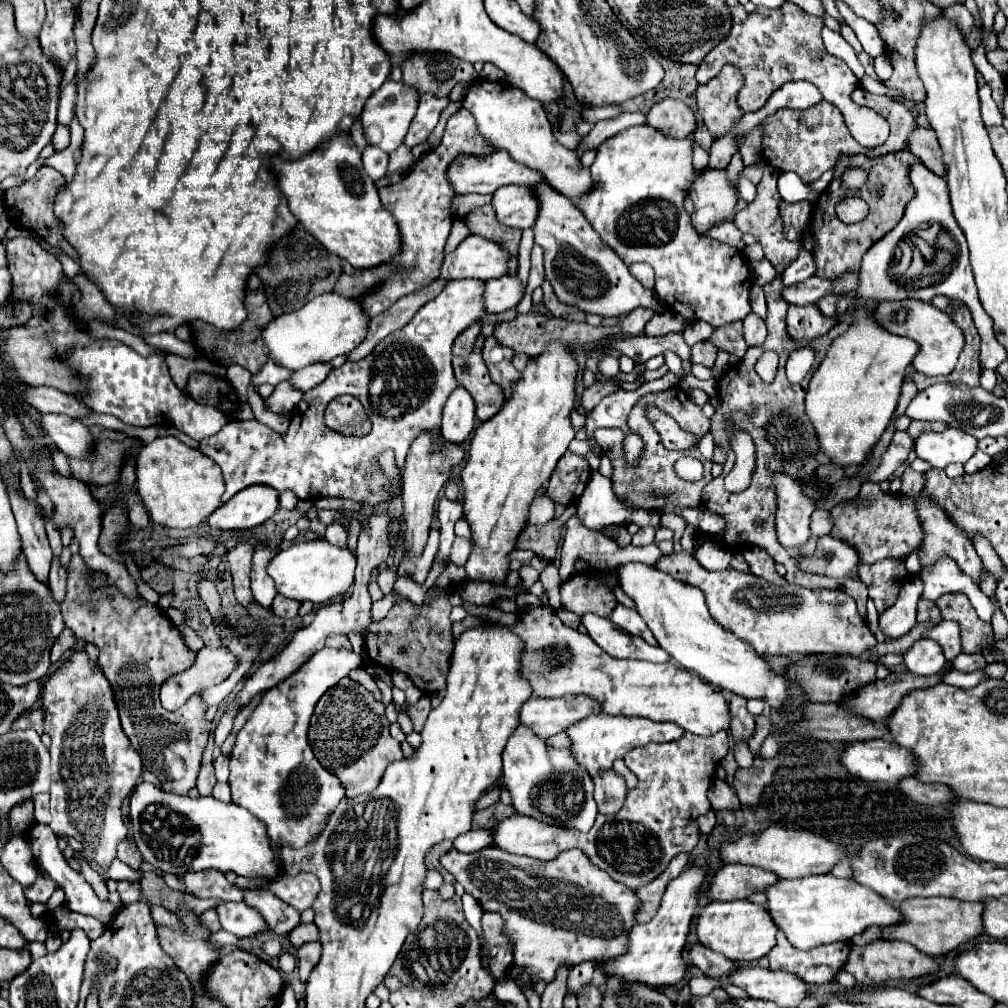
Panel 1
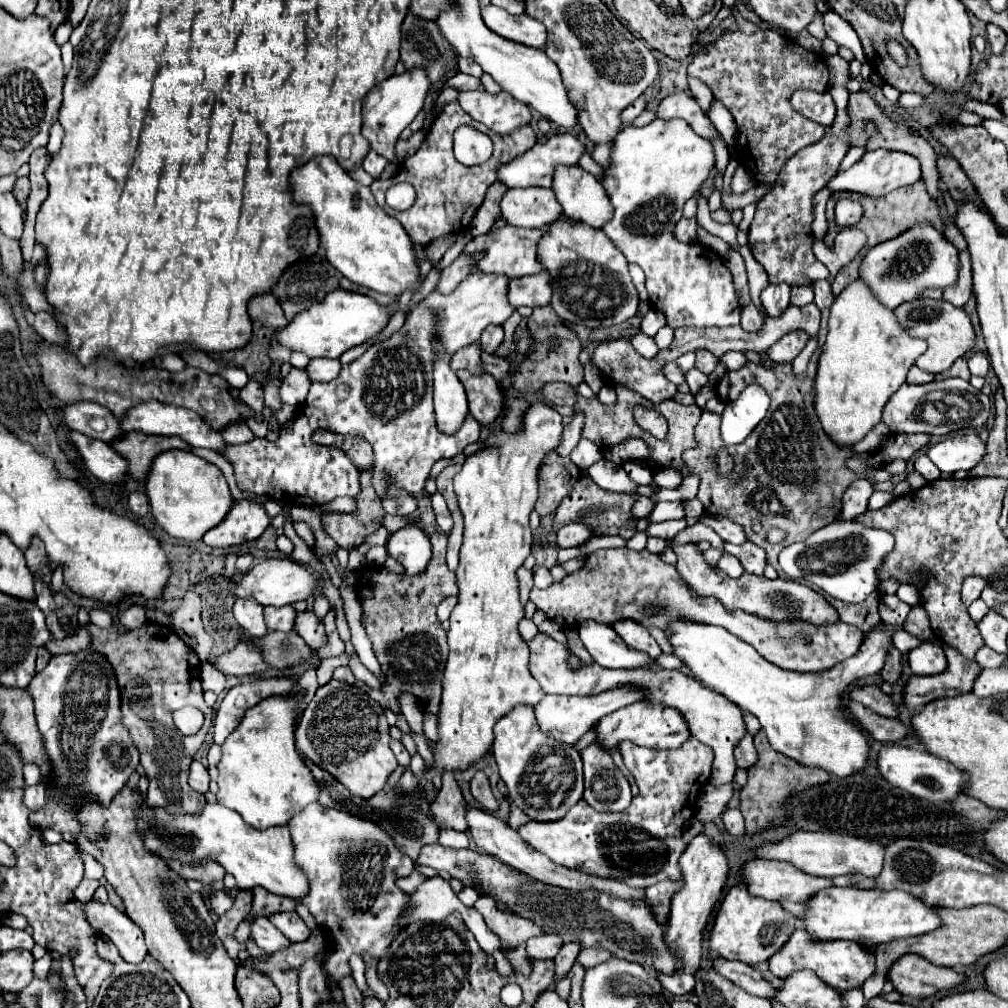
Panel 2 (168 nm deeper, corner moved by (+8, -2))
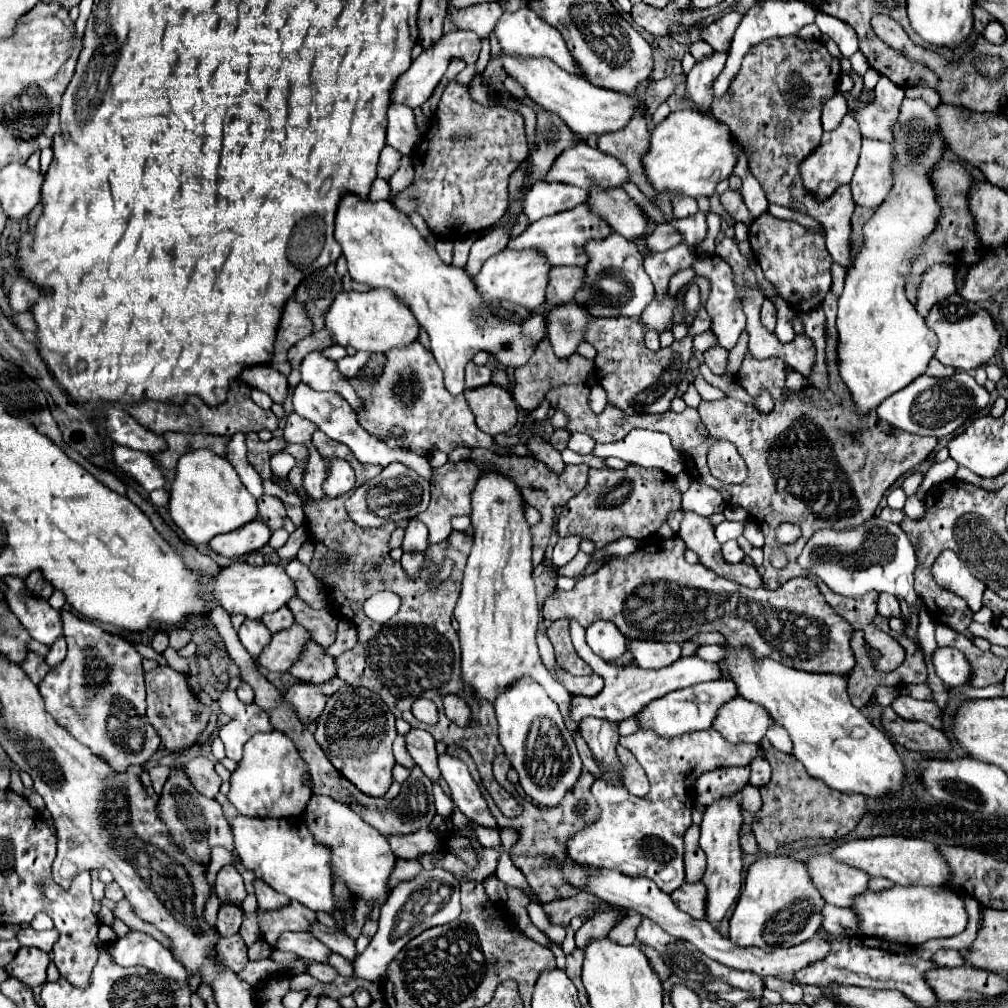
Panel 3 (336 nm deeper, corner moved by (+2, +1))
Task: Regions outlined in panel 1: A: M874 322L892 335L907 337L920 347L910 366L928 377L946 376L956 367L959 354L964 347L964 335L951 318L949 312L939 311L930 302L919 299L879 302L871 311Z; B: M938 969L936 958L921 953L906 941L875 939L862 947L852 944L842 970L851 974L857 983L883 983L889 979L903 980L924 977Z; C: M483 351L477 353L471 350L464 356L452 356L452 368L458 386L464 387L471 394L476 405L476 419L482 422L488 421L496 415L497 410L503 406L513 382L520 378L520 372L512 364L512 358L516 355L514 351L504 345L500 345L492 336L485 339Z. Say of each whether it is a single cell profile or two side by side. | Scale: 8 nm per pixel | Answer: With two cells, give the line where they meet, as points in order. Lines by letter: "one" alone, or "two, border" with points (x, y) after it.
A: one
B: one
C: two, border (481, 354), (488, 375), (505, 392)

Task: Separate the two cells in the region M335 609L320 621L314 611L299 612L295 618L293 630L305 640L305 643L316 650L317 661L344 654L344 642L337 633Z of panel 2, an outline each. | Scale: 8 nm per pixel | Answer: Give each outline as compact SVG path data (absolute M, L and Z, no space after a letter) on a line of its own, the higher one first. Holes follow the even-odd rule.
M331 608L330 613L321 621L324 624L328 642L324 647L320 647L319 650L316 650L317 661L344 654L344 642L341 640L339 633L337 633L335 620L335 609Z
M314 611L299 612L296 615L293 630L305 640L311 649L319 650L328 642L324 624L318 620Z

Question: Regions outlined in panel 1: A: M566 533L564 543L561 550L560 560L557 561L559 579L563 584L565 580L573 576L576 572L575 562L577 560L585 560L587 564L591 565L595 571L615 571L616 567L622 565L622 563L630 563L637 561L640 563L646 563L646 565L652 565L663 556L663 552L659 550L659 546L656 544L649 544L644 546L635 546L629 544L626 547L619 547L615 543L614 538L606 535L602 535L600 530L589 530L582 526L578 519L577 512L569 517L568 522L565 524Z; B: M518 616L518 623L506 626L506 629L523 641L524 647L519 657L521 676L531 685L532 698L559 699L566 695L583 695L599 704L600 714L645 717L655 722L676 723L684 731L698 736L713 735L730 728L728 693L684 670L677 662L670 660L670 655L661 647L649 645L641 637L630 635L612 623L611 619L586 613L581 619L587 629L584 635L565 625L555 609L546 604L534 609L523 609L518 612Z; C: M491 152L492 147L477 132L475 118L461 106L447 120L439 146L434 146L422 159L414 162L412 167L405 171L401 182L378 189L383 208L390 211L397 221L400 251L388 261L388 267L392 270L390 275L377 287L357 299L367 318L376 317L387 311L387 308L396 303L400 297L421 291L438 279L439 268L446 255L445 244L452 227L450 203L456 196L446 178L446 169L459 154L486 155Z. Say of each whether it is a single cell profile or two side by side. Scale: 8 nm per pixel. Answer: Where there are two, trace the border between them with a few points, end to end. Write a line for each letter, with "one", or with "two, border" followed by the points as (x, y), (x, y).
A: one
B: two, border (586, 634), (607, 653), (616, 658), (644, 659), (656, 663), (669, 660)
C: one

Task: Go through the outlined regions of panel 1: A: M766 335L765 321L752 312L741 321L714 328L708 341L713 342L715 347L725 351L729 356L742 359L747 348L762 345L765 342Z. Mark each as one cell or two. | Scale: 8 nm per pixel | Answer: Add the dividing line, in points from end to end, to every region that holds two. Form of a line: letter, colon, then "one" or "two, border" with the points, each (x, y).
A: two, border (741, 321), (743, 342), (748, 347)

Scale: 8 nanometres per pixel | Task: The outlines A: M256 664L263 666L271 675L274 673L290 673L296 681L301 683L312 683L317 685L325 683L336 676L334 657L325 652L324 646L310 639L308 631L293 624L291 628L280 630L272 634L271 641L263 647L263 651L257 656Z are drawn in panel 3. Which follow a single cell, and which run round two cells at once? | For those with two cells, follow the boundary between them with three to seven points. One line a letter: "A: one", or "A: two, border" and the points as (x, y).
A: two, border (310, 639), (299, 650), (297, 657), (288, 668), (288, 672)

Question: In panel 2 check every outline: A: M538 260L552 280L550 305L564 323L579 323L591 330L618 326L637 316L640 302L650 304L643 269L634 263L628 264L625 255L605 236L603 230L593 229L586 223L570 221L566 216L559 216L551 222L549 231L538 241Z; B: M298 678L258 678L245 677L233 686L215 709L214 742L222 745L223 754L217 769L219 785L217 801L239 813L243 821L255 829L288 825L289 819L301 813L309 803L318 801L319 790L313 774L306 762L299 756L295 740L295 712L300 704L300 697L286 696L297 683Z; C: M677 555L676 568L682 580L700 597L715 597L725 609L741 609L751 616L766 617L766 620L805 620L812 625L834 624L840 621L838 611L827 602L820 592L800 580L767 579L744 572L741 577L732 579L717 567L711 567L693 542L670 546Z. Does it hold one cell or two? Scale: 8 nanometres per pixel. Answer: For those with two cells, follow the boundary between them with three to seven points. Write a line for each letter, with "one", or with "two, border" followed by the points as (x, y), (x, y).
A: two, border (628, 264), (628, 271), (640, 301)
B: two, border (285, 695), (269, 696), (258, 702), (242, 717), (238, 725), (224, 739), (222, 744)
C: one

